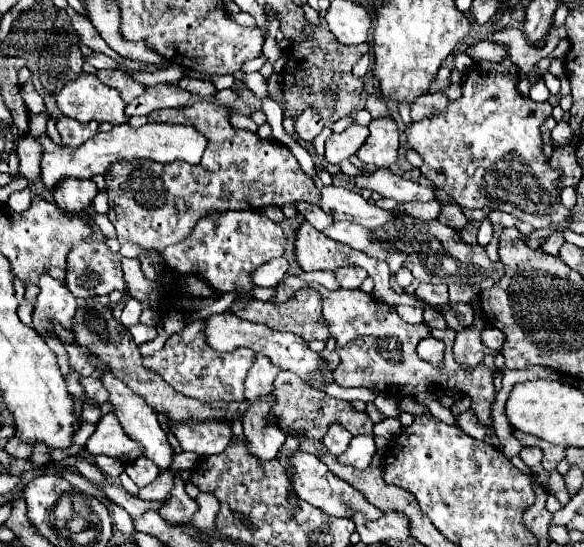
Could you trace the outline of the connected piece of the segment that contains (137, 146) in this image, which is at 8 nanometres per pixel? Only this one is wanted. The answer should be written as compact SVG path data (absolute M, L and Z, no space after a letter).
M146 123L144 127L130 127L130 125L120 125L112 127L108 133L96 133L94 139L88 139L80 147L68 147L68 145L58 145L54 143L48 135L38 139L42 147L42 185L46 193L52 193L56 189L56 183L62 183L64 179L92 179L96 173L106 173L106 169L114 161L132 161L132 159L152 159L160 163L170 163L170 161L186 161L186 163L200 163L202 153L206 149L206 137L202 137L194 127L186 125L172 125L172 123Z

